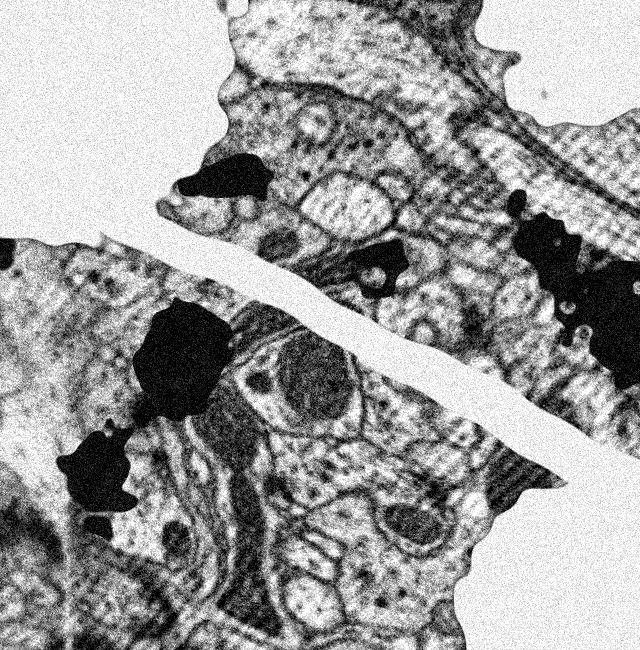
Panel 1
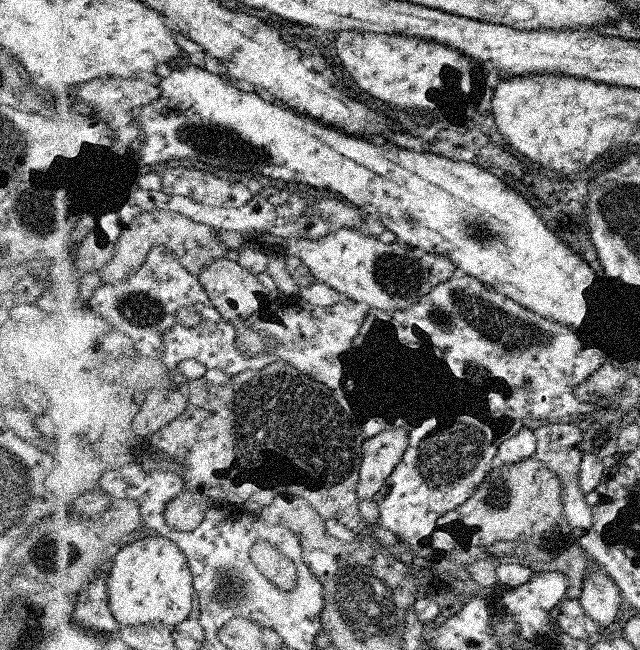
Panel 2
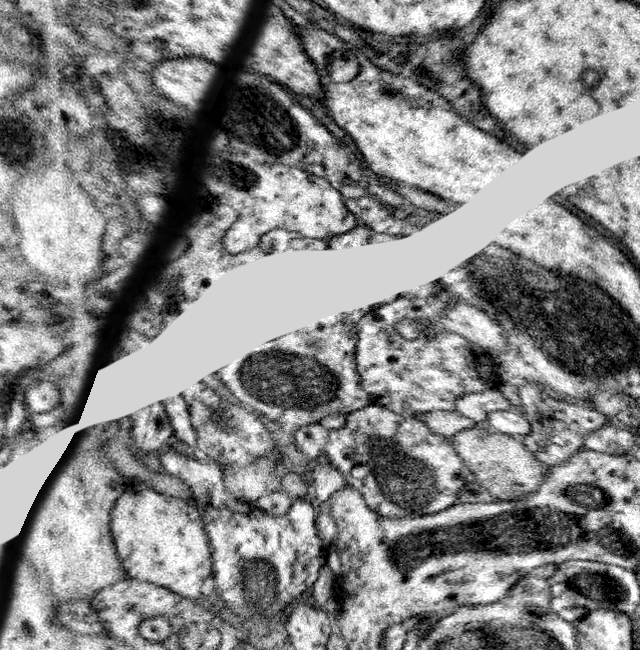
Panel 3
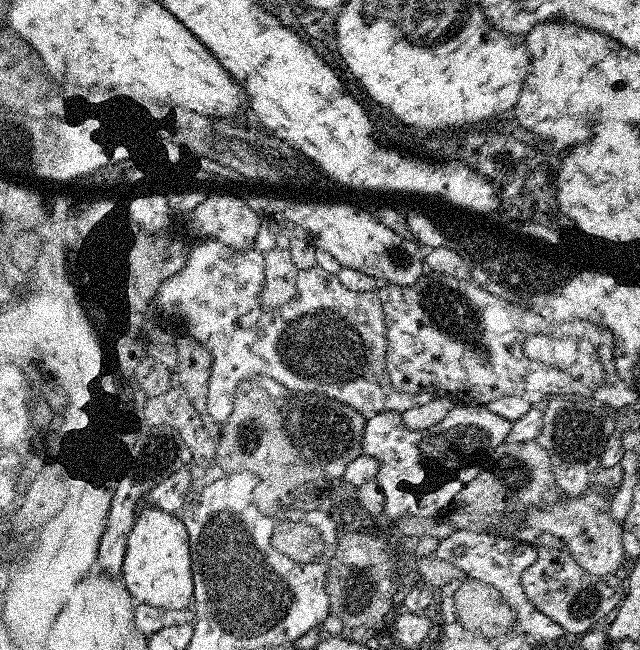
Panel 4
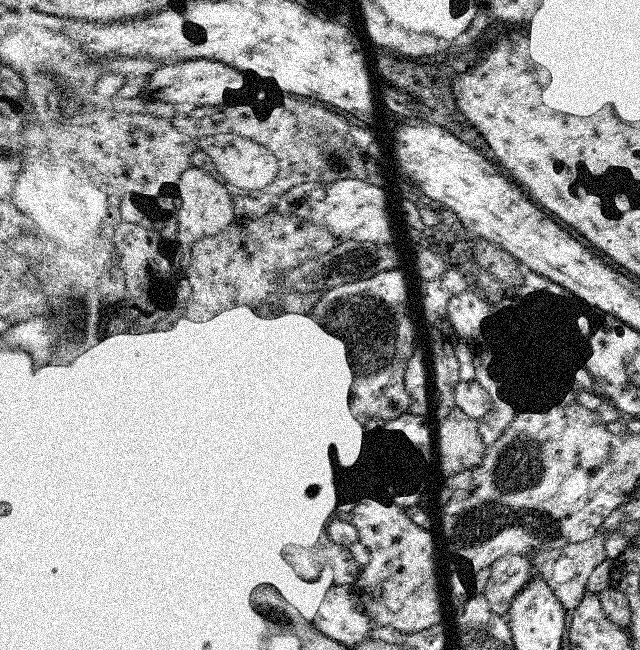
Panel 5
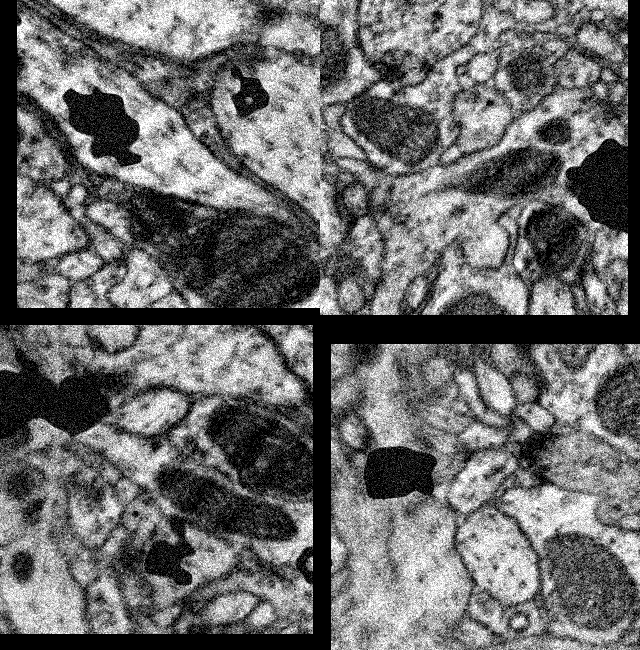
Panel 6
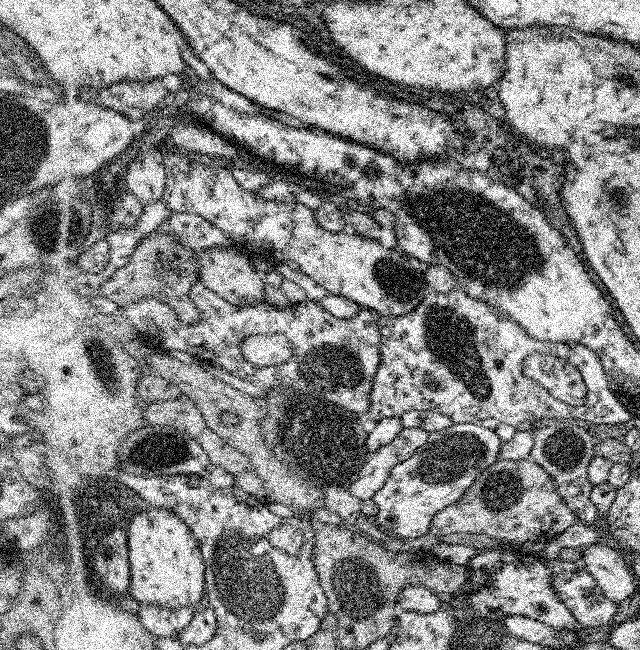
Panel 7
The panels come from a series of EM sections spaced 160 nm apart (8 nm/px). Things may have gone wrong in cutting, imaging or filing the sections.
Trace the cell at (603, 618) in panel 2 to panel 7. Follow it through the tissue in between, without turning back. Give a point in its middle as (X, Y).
(607, 565)

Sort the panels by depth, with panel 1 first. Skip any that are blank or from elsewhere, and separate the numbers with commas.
1, 5, 3, 6, 4, 7, 2

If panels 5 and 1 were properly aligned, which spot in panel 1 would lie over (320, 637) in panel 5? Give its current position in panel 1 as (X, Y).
(304, 637)

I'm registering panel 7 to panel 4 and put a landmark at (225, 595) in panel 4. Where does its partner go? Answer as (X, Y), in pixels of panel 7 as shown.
(240, 587)

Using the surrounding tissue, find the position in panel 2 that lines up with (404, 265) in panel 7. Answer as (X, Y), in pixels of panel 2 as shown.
(407, 256)

